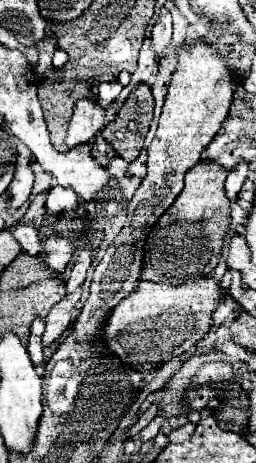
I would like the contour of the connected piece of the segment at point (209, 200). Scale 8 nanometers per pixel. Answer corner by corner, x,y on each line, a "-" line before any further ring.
199,161
185,173
183,191
147,235
141,265
143,281
181,285
213,275
221,257
223,235
227,233
231,211
223,187
225,175
227,171
221,165
209,161

